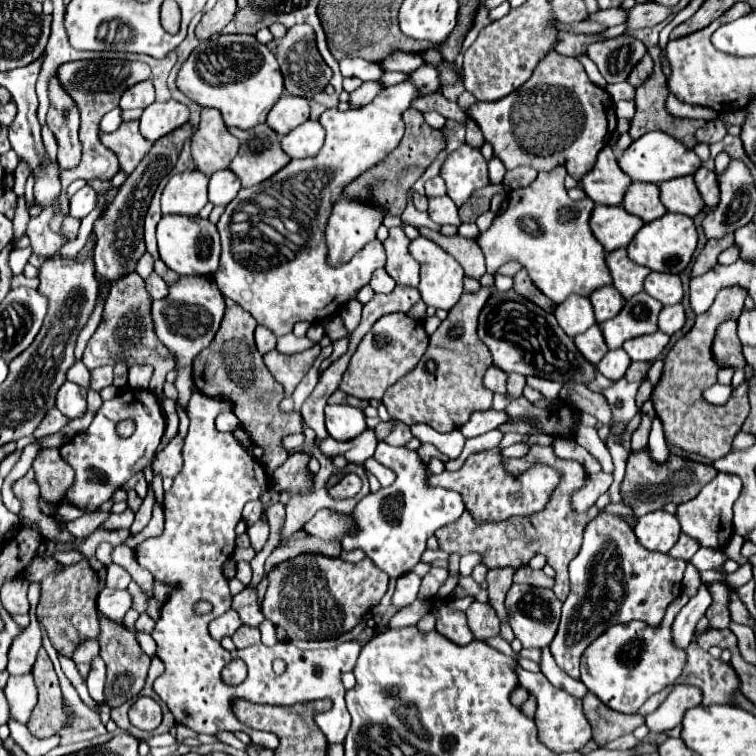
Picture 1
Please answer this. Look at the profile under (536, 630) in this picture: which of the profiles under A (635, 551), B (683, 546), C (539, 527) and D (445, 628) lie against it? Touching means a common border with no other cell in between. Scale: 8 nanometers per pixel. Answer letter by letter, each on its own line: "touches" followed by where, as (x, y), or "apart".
A: touches (558, 624)
B: apart
C: touches (556, 596)
D: apart

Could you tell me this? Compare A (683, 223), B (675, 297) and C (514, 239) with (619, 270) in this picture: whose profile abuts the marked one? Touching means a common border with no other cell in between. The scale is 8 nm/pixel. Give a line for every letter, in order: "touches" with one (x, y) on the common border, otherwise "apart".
A: touches (636, 262)
B: touches (644, 280)
C: touches (608, 269)

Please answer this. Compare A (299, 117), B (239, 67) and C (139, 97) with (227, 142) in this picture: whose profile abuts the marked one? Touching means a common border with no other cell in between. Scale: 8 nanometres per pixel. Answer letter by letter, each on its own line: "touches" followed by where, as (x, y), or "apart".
A: apart
B: touches (220, 113)
C: apart

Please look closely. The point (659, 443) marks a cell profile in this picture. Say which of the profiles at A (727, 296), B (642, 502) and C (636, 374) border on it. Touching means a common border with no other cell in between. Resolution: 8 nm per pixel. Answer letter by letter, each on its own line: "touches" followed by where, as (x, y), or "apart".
A: touches (663, 429)
B: touches (653, 457)
C: apart

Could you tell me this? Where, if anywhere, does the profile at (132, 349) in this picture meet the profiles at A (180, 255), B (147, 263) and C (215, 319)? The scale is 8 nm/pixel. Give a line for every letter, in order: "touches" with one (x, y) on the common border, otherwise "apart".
A: apart
B: touches (139, 275)
C: touches (158, 338)

